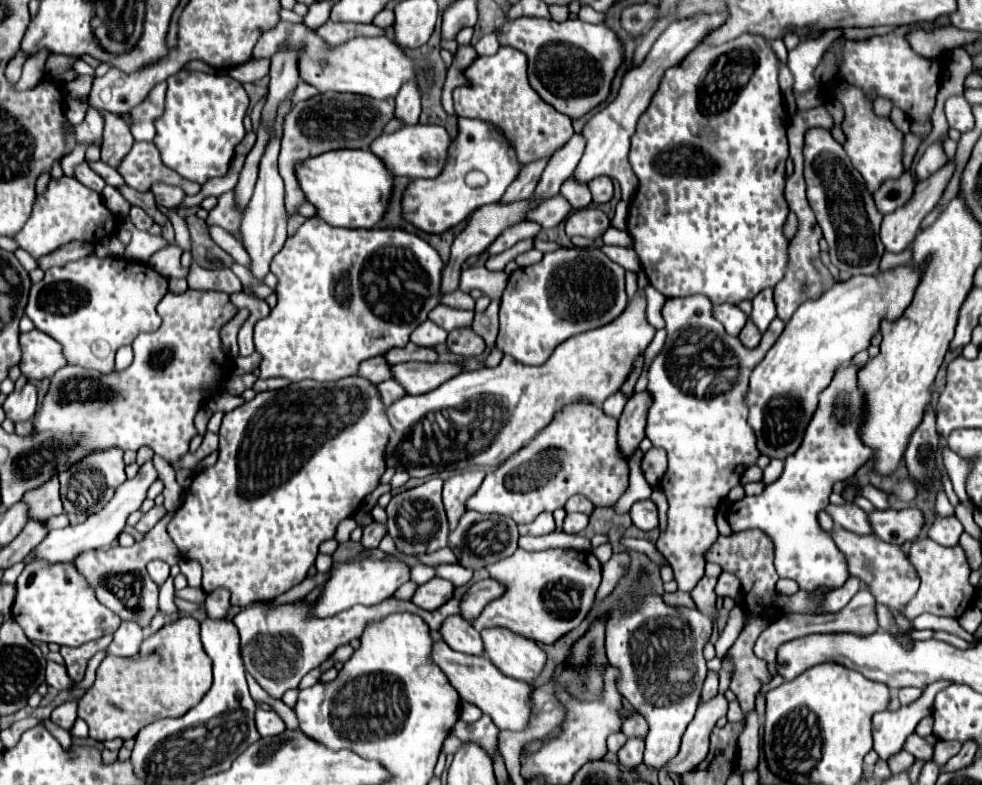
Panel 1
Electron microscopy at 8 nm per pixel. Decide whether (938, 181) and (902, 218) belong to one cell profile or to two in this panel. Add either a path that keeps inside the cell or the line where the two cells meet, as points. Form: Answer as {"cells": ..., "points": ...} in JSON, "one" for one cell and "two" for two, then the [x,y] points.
{"cells":"one","points":[[921,200]]}

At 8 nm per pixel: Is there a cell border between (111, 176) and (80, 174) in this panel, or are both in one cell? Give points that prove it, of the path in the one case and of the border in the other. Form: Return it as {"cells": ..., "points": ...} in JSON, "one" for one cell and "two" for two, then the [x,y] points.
{"cells":"two","points":[[88,163],[91,169],[93,169],[93,171],[95,171],[98,175],[100,175],[100,177],[102,177],[102,179],[104,179],[106,185]]}

